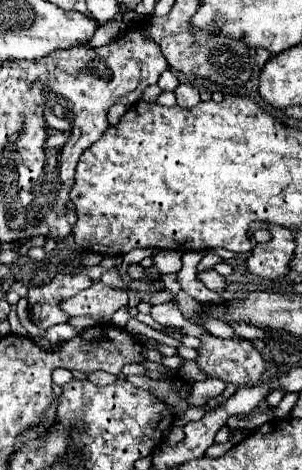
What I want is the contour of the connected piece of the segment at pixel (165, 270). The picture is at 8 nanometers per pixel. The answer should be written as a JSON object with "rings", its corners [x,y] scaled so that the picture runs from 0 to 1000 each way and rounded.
{"rings":[[[533,532],[503,551],[533,583],[583,581],[603,570],[603,538],[579,532]]]}

